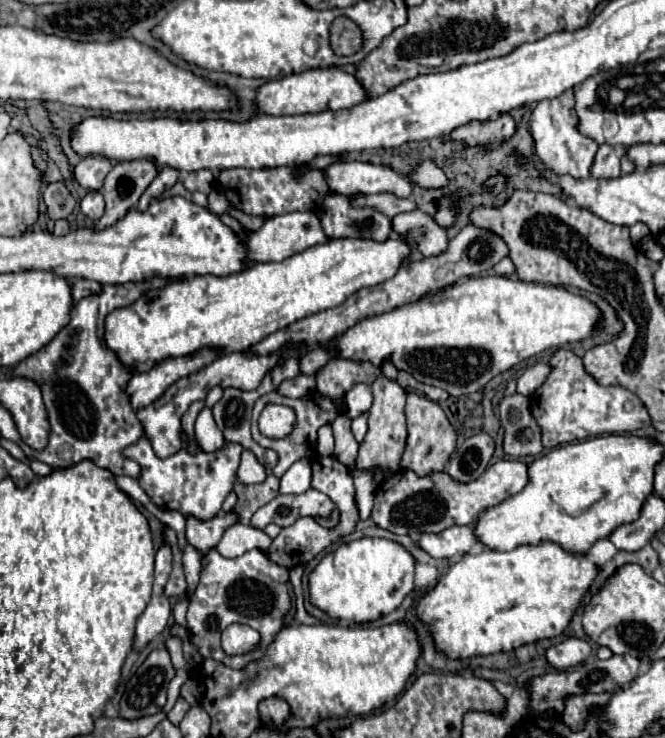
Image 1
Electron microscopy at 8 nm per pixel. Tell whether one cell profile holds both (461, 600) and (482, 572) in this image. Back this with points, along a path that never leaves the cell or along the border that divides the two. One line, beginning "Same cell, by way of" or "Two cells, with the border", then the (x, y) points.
Same cell, by way of (459, 599)

